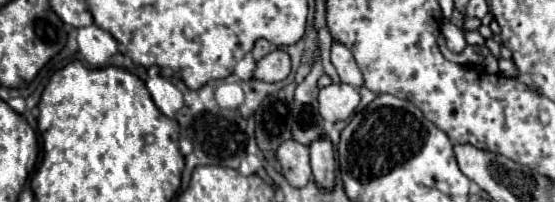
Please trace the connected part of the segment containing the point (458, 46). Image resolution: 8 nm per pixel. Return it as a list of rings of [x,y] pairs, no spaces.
[[[443,23],[441,25],[441,31],[443,31],[443,35],[445,35],[445,39],[447,39],[447,47],[453,51],[453,53],[461,53],[465,47],[467,47],[467,43],[465,43],[465,37],[463,37],[463,31],[459,29],[459,27],[455,27],[453,23]]]

